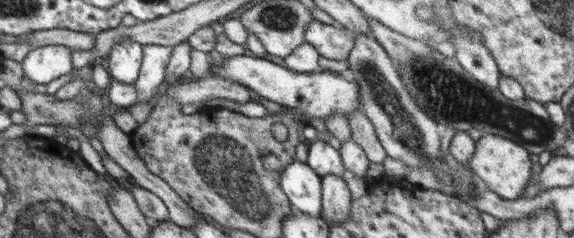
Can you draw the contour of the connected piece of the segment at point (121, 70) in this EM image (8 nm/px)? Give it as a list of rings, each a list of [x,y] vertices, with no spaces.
[[[132,38],[115,41],[111,47],[108,60],[108,71],[112,80],[125,84],[134,84],[138,73],[141,73],[142,45]]]

